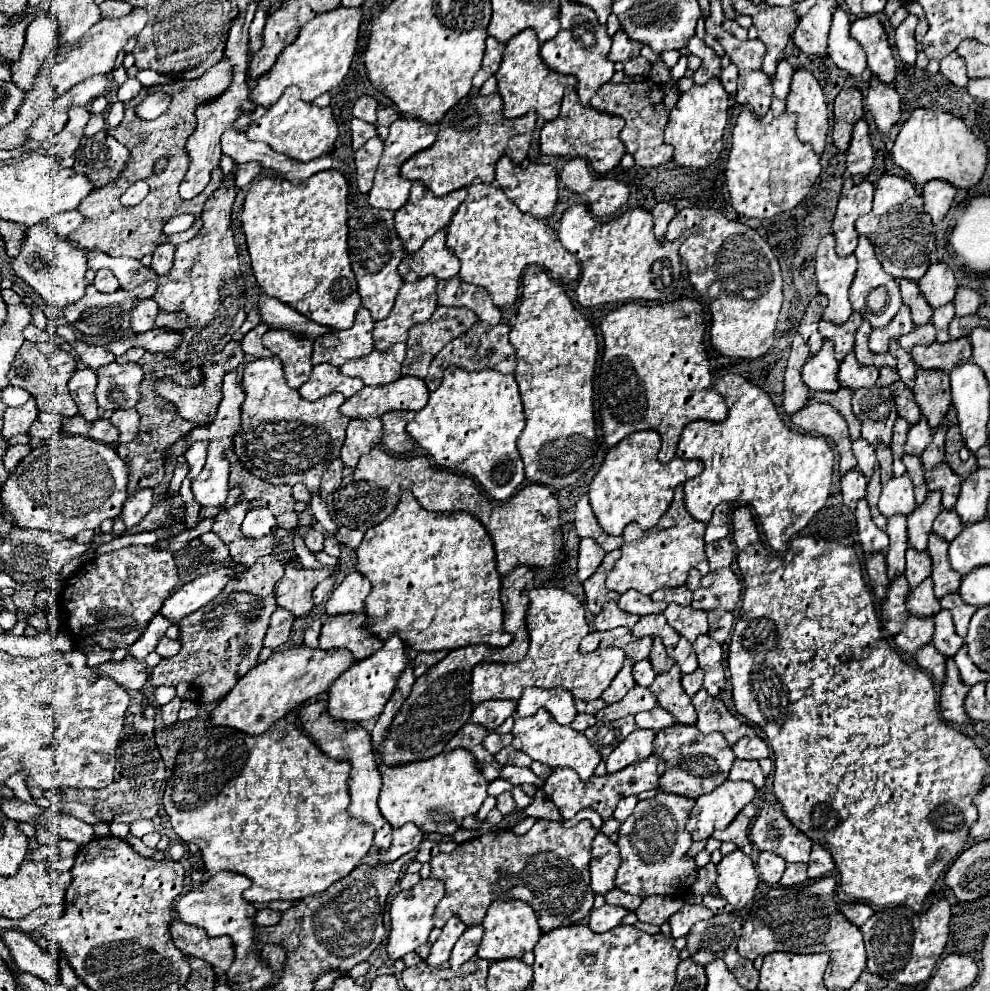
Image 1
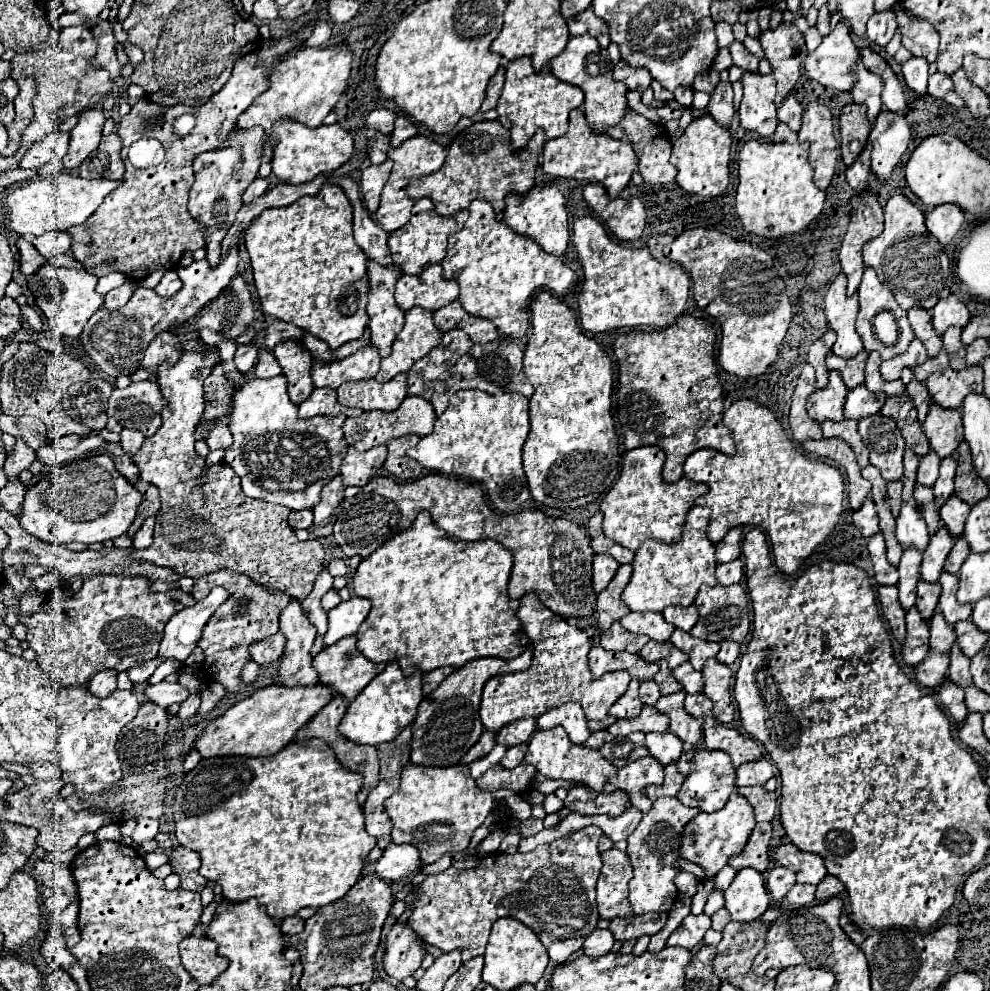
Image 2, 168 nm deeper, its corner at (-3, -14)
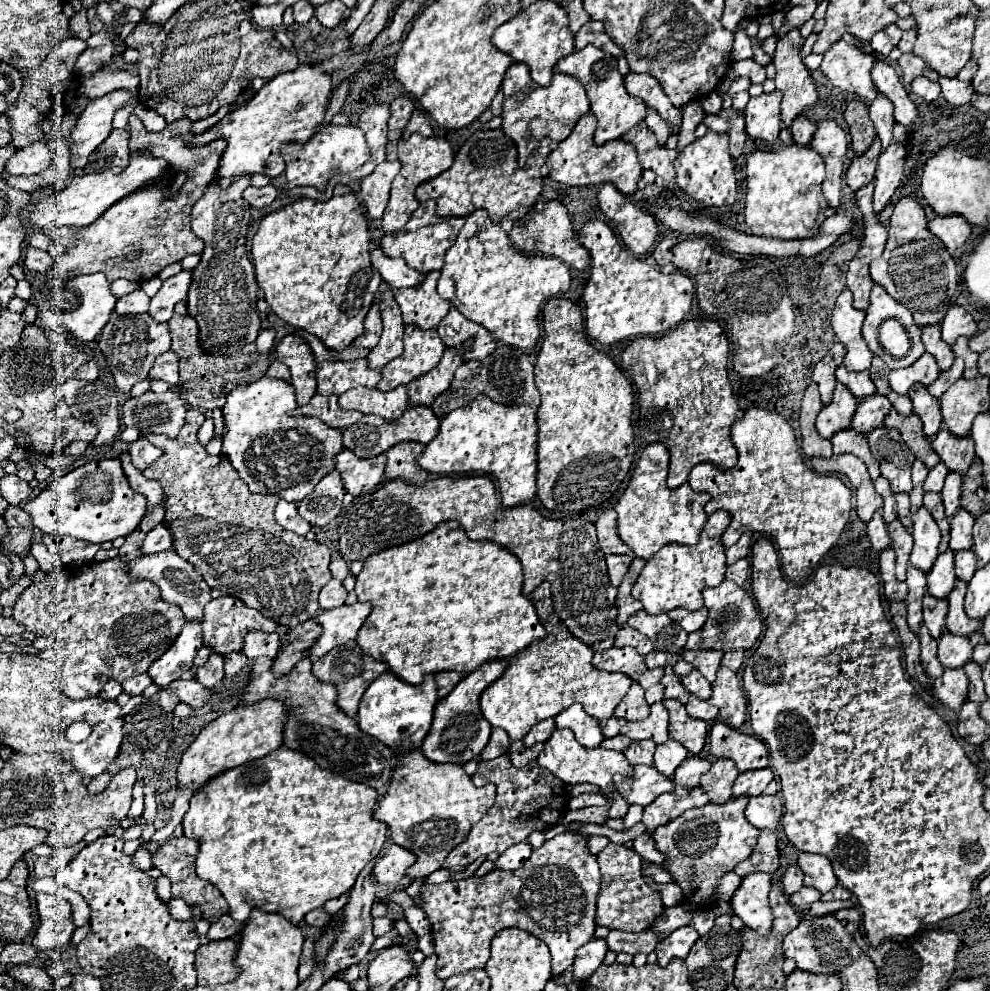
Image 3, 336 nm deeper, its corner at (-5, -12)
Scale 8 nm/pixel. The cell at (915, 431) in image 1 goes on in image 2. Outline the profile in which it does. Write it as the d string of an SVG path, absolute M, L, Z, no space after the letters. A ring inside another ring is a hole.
M930 452L924 458L920 458L920 468L918 468L918 484L922 486L934 486L938 478L938 468L940 468L940 458L938 454Z

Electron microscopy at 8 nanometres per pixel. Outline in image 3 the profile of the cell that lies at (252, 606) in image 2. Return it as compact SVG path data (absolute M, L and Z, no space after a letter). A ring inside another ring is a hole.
M218 596L214 600L210 600L204 606L204 644L210 646L212 650L216 650L218 654L226 656L230 652L242 652L242 644L244 644L244 636L248 632L276 632L278 630L278 622L272 618L262 616L258 610L248 608L242 600L234 598L234 596Z

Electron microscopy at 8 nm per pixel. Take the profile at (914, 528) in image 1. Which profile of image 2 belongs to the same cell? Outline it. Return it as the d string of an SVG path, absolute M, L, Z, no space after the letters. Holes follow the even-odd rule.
M940 528L936 536L930 538L930 544L924 552L924 558L922 558L922 580L924 582L938 582L940 574L944 572L944 562L946 562L946 556L950 554L952 550L952 536L948 534L946 528Z

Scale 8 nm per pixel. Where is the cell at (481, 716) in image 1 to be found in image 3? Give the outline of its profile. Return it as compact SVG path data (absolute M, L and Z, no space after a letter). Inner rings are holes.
M540 720L534 728L530 728L530 732L522 738L522 742L526 746L534 746L536 742L544 742L550 738L552 730L554 730L554 720Z

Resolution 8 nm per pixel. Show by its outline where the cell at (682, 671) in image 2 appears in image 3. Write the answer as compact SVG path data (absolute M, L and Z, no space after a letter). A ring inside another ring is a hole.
M692 670L688 676L684 676L682 678L682 686L688 690L688 692L692 692L692 694L696 694L698 698L702 698L702 700L708 700L710 698L710 682L706 680L706 678L702 678L702 674L700 672L696 672L696 670Z

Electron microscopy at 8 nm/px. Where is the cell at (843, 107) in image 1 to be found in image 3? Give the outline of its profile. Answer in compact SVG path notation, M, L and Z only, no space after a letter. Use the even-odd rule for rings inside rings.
M852 100L846 106L844 118L852 136L852 150L856 156L860 156L868 150L868 146L876 138L876 130L868 118L868 106L862 100Z

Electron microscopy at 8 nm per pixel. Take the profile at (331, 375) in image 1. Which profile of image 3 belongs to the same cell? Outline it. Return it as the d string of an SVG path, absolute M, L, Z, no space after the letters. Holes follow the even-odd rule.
M318 392L306 406L298 406L294 412L302 414L302 416L316 416L322 422L326 422L328 426L342 428L342 430L348 428L350 424L354 424L362 416L362 412L356 412L356 410L354 412L342 410L338 406L338 400L336 400L334 394L324 396L324 394L318 394Z

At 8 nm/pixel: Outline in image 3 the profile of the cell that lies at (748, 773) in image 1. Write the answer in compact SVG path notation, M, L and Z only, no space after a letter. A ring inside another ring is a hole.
M768 794L750 796L746 806L746 818L758 830L762 828L774 830L778 826L780 816L782 816L782 800L778 796L768 796Z

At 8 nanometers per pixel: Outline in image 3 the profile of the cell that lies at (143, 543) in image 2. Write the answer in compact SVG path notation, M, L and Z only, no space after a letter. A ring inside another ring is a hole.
M164 524L154 526L142 542L142 552L162 552L168 548L172 548L172 536Z

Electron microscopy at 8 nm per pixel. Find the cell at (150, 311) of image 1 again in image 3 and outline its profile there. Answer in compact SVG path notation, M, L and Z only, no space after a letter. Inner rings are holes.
M172 350L160 354L154 360L154 366L150 368L150 378L160 378L168 384L176 384L178 382L178 354Z

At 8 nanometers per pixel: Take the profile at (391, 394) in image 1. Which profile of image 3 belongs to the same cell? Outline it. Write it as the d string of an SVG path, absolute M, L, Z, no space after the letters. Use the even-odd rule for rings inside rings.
M410 406L398 420L386 422L380 416L374 414L364 414L358 424L352 424L350 428L344 430L344 448L352 450L358 458L370 458L378 456L380 452L386 452L390 446L402 442L402 440L414 440L428 444L440 430L440 418L432 412L430 406Z

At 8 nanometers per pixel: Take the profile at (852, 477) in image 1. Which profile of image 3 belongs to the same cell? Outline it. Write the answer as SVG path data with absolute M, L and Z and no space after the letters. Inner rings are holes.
M876 510L874 516L872 516L872 520L866 522L866 534L868 534L870 544L872 544L872 548L876 552L882 552L884 548L890 546L890 536L886 532L886 522L884 522L880 510Z

